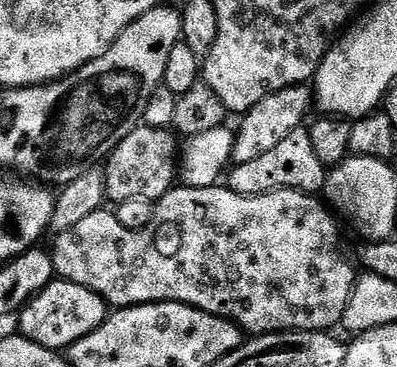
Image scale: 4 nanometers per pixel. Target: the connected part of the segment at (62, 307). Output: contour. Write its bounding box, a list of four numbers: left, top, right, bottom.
[17,280,108,351]

